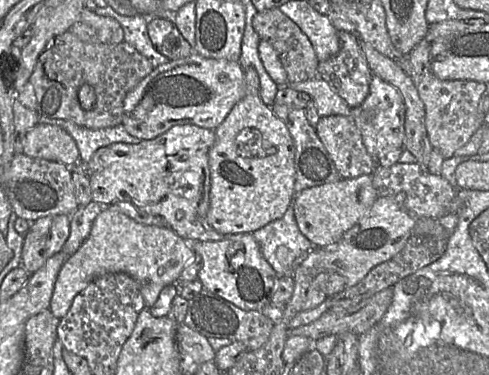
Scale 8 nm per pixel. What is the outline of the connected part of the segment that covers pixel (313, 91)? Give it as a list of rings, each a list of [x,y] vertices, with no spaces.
[[[315,77],[310,80],[288,83],[292,89],[307,93],[315,102],[320,117],[341,115],[349,116],[351,107],[342,99],[331,86],[321,79]]]

